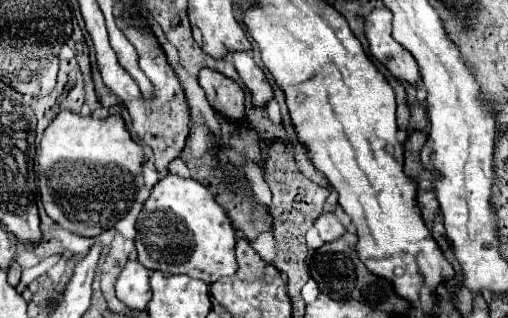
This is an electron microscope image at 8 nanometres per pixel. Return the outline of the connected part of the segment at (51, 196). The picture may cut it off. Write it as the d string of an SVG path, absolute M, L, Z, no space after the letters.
M59 113L45 129L41 139L39 189L43 207L47 215L63 229L83 237L97 237L99 233L113 229L117 221L121 221L131 211L133 201L137 199L137 193L143 187L141 163L143 163L143 149L131 139L119 115L111 115L107 119L95 119L95 117L81 117L75 113Z

